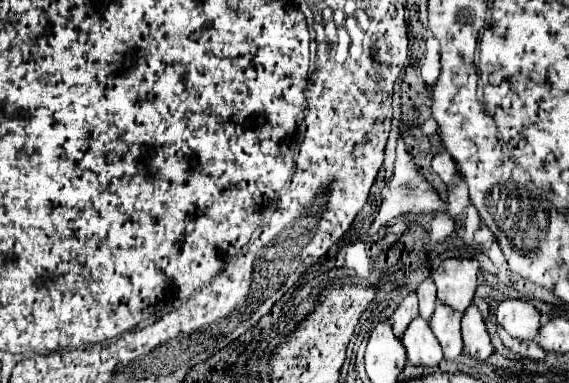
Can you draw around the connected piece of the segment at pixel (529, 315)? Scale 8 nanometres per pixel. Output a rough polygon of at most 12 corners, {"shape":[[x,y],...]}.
{"shape":[[522,298],[498,304],[498,324],[508,334],[534,340],[540,312]]}

